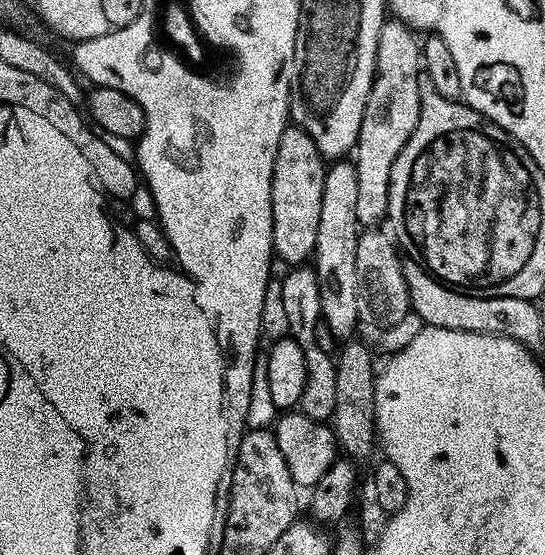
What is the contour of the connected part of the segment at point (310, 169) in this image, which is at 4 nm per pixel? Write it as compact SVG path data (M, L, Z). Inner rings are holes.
M287 124L281 133L273 164L272 214L274 253L280 259L304 262L313 255L320 222L320 200L326 166L315 142L304 128Z

